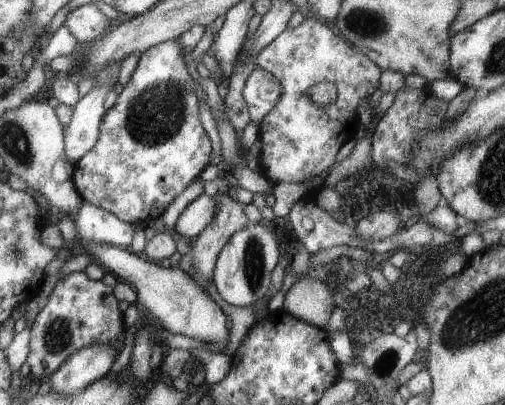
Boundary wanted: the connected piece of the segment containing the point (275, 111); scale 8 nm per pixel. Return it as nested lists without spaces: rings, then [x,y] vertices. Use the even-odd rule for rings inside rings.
[[[307,16],[296,28],[281,31],[271,44],[262,49],[254,62],[255,66],[268,70],[282,86],[279,102],[260,120],[259,139],[263,148],[259,162],[262,174],[276,185],[279,182],[303,182],[327,171],[341,146],[354,138],[359,128],[357,109],[364,99],[379,88],[382,70],[343,39],[331,24],[315,16]],[[321,81],[333,82],[337,89],[335,102],[325,106],[315,105],[309,96],[309,88]]]

